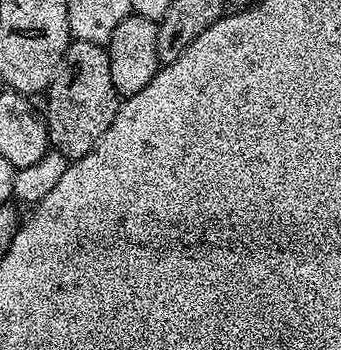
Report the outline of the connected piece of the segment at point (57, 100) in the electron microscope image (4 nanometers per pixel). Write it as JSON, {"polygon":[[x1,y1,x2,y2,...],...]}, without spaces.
{"polygon":[[71,39,62,55,62,64,65,67,50,81,44,96,46,131,50,133,53,151,65,156,67,161,79,160,92,150,92,146,96,146,96,142,100,142,104,130,112,126,120,97,116,86,112,86,110,53,103,45]]}

